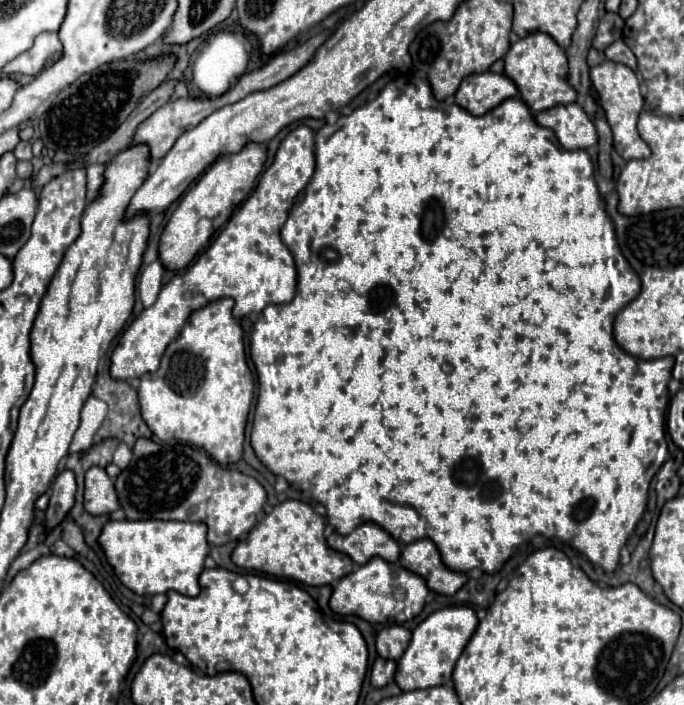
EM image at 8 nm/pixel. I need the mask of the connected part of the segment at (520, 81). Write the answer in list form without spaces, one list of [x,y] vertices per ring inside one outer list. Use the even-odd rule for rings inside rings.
[[[544,32],[528,34],[526,38],[520,38],[516,44],[510,46],[506,58],[504,58],[504,74],[514,80],[514,84],[520,90],[522,100],[530,106],[534,114],[548,110],[558,104],[570,104],[576,102],[578,94],[568,84],[568,60],[566,52],[556,44],[552,36],[546,36]]]

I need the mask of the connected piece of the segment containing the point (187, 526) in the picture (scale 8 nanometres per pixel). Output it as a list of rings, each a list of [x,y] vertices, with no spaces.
[[[110,520],[102,534],[100,544],[108,562],[116,570],[124,586],[136,594],[154,596],[176,590],[184,596],[198,596],[198,576],[204,570],[204,560],[210,554],[206,540],[206,524],[176,522],[176,520]]]

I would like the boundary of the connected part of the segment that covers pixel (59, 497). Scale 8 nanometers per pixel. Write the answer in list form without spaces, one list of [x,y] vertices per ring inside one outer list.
[[[72,470],[58,472],[58,476],[54,478],[50,504],[46,510],[46,528],[48,530],[66,518],[66,514],[70,512],[70,508],[74,504],[74,492],[76,492],[74,472]]]

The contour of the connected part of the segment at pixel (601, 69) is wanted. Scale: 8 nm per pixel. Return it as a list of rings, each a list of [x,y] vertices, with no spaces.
[[[602,62],[598,66],[594,66],[590,70],[590,80],[592,86],[598,90],[600,96],[600,106],[606,112],[606,120],[612,128],[614,134],[614,148],[616,152],[624,158],[624,160],[632,160],[632,158],[648,158],[650,156],[650,148],[648,144],[638,136],[636,124],[638,124],[638,116],[644,110],[644,96],[640,92],[640,82],[636,78],[636,72],[630,70],[626,64],[618,64],[618,62]]]

